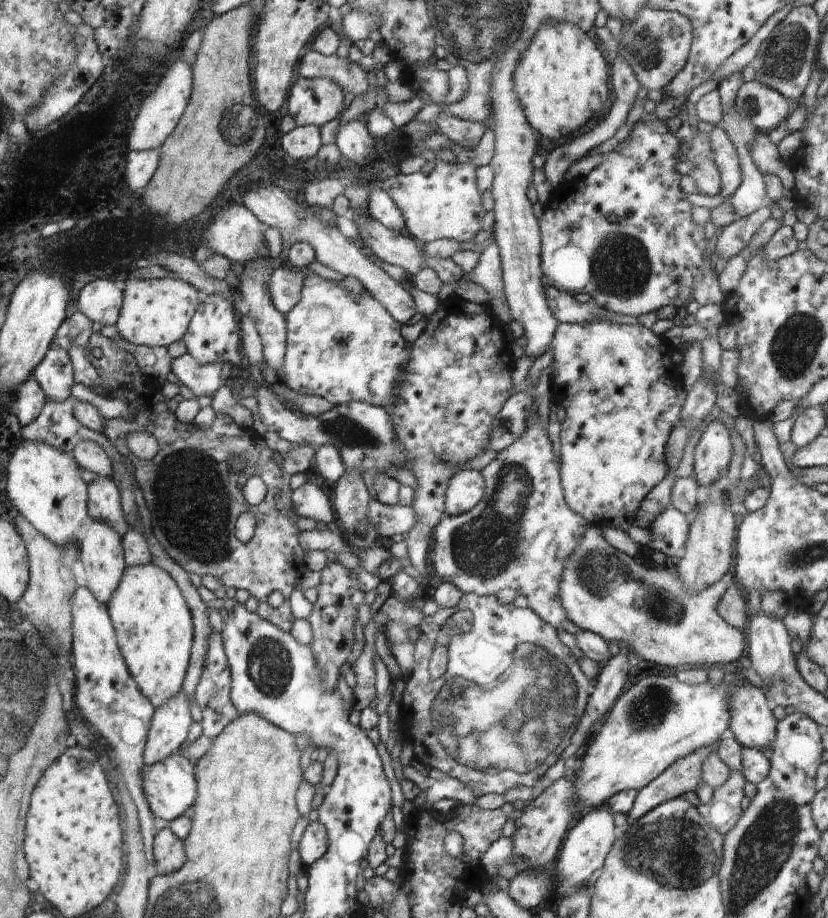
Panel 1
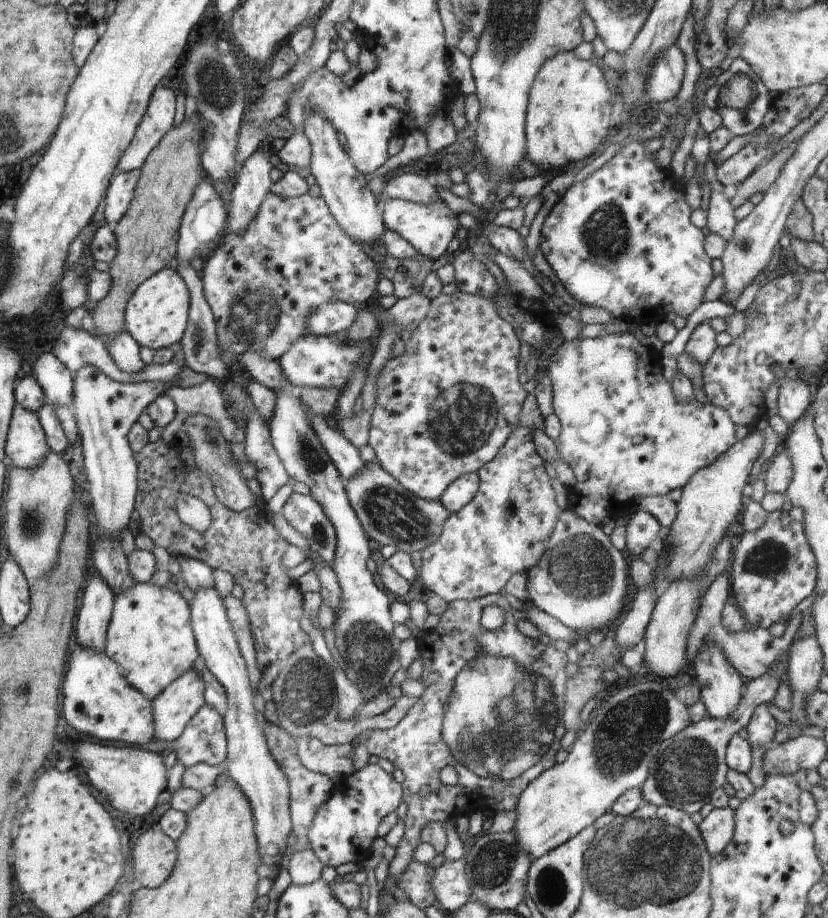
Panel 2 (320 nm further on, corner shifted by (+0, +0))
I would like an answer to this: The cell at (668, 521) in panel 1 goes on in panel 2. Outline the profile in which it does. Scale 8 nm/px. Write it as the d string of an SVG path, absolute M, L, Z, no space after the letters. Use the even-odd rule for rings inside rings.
M635 511L625 526L626 546L634 556L638 556L650 546L658 547L664 532L652 514Z

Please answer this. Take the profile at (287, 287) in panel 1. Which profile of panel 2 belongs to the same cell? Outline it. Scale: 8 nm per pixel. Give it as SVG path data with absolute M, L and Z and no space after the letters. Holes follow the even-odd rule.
M332 300L328 304L318 306L308 318L306 328L316 336L334 336L334 334L346 334L348 328L354 324L358 309L352 304L342 300Z

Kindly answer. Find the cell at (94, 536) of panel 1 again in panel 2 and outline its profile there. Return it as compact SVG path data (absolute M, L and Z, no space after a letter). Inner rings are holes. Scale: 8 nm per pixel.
M90 574L76 624L77 645L94 652L104 651L116 596L100 574Z

